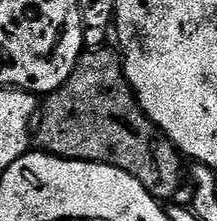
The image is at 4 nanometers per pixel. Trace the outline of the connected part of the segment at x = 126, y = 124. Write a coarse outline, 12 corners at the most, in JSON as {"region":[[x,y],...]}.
{"region":[[83,51],[45,97],[37,147],[116,166],[173,201],[183,157],[121,55]]}

